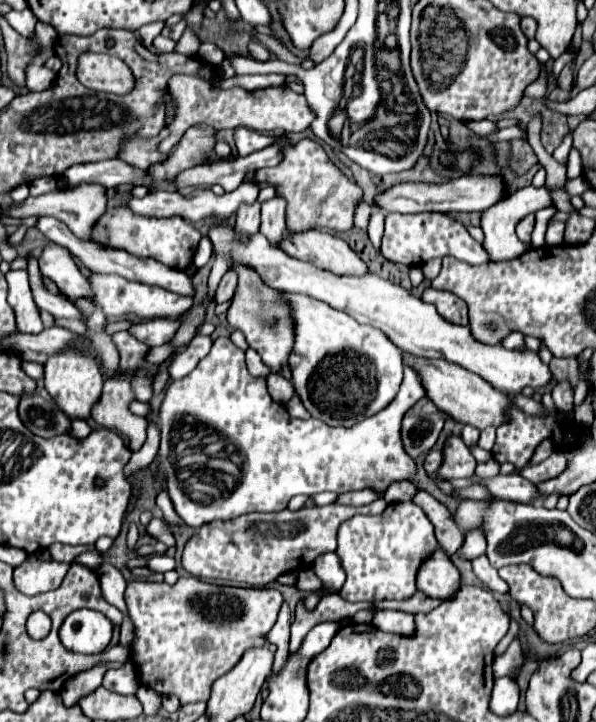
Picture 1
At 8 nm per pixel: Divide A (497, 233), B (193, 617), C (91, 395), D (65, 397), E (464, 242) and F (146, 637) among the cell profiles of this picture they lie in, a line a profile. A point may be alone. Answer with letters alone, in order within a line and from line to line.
A
B F
C D
E

